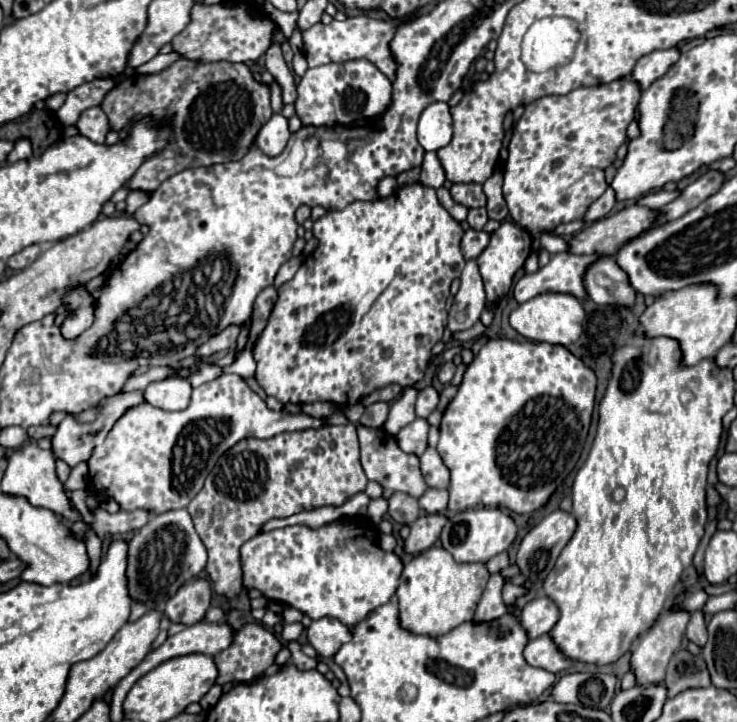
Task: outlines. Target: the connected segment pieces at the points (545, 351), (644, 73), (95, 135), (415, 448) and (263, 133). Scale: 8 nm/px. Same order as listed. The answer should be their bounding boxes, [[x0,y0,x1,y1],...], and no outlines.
[[437,339,595,515],[629,47,681,89],[77,107,109,143],[395,419,429,457],[255,113,291,157]]

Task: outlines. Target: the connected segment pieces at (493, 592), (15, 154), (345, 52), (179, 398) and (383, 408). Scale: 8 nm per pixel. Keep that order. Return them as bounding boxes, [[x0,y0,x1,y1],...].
[[473,573,507,623],[7,137,33,163],[303,15,403,81],[143,377,191,411],[359,403,389,429]]

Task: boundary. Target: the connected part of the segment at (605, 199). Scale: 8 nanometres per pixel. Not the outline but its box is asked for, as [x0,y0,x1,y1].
[585,187,617,221]

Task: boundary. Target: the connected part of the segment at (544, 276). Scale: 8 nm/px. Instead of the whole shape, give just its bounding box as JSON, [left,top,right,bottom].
[513,253,601,303]

